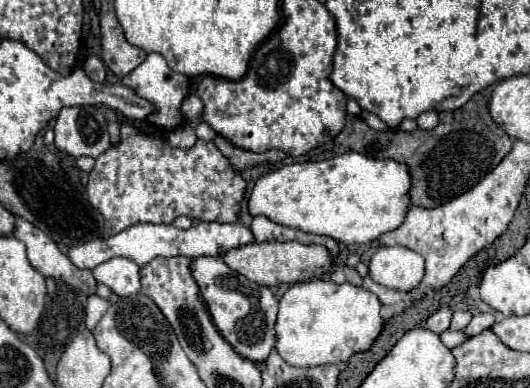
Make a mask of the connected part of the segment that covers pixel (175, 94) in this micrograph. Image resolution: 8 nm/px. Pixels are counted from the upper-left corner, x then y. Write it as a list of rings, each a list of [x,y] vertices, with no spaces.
[[[147,54],[147,58],[143,60],[143,64],[139,64],[129,76],[125,76],[121,80],[123,84],[127,84],[129,88],[133,88],[141,98],[147,98],[151,102],[155,102],[157,106],[157,112],[155,116],[149,116],[149,120],[165,130],[173,130],[177,126],[181,126],[181,114],[179,114],[179,106],[181,106],[181,100],[185,98],[187,90],[189,90],[189,78],[185,74],[179,74],[179,72],[173,72],[167,62],[163,60],[163,56],[159,54]]]

